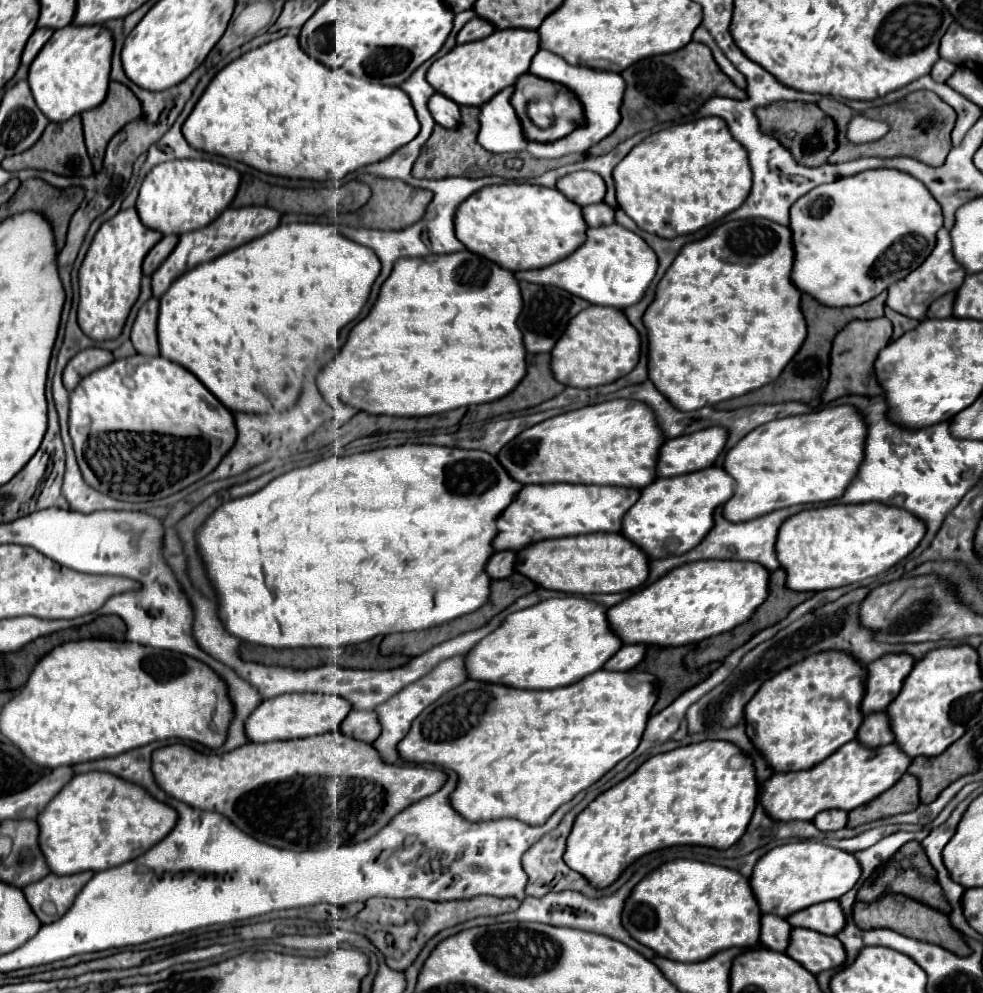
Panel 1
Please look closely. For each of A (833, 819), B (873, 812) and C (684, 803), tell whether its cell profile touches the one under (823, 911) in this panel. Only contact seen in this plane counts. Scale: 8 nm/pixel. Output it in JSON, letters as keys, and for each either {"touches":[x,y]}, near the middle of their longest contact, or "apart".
{"A":"apart","B":"apart","C":"apart"}

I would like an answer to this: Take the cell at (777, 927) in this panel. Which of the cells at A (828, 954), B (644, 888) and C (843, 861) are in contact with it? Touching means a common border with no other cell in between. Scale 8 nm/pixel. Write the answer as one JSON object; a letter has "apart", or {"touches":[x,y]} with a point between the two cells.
{"A":{"touches":[788,939]},"B":{"touches":[759,928]},"C":{"touches":[773,914]}}

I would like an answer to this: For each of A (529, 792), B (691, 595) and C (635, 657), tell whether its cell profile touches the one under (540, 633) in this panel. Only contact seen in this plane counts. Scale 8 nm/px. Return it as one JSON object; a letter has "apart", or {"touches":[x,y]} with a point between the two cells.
{"A":{"touches":[535,689]},"B":{"touches":[611,629]},"C":{"touches":[611,655]}}

